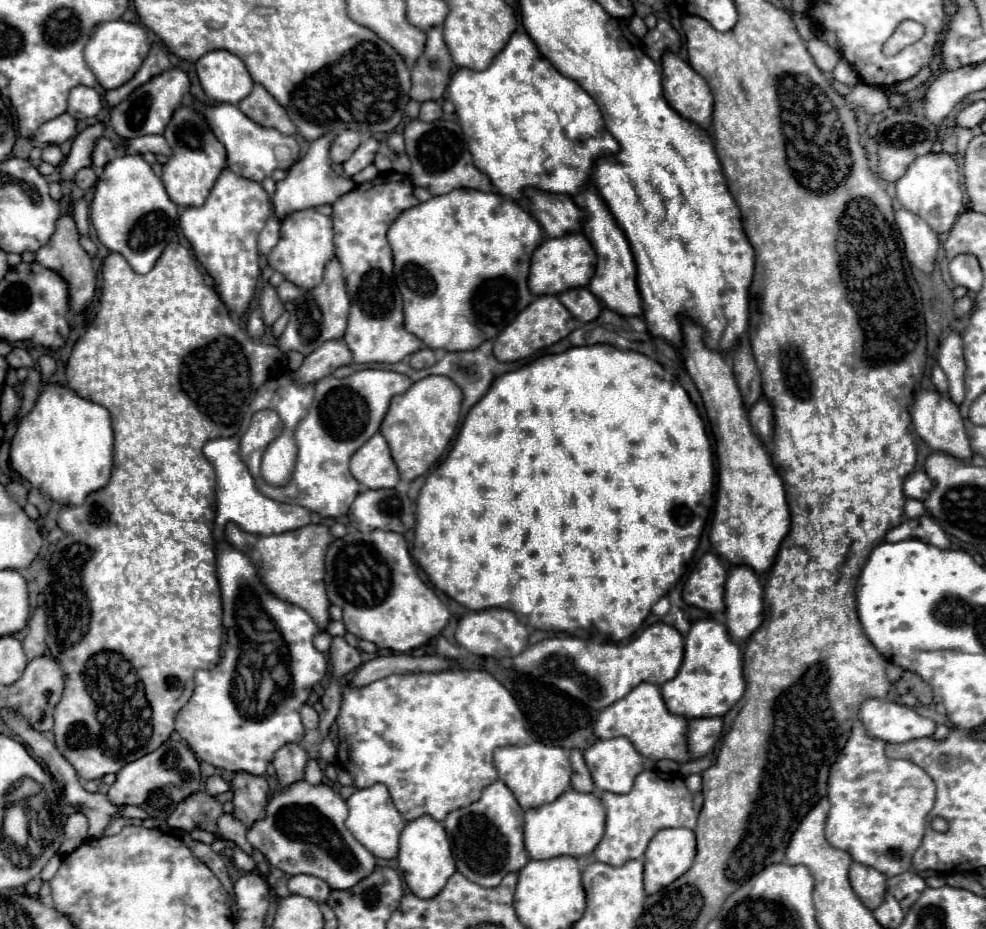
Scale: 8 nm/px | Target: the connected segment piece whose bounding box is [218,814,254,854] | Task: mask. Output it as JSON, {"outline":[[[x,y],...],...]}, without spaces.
{"outline":[[[224,814],[218,818],[218,836],[236,844],[246,854],[252,854],[254,850],[246,840],[246,826],[240,820],[236,820],[232,814]]]}

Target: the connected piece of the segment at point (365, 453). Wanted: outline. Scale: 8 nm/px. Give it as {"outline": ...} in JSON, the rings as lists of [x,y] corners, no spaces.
{"outline":[[[380,432],[352,456],[350,470],[352,476],[368,488],[394,488],[400,480],[390,448]]]}

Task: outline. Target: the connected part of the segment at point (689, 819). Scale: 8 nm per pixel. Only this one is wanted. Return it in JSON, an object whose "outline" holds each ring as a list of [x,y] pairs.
{"outline":[[[644,770],[636,776],[634,788],[628,794],[600,792],[598,798],[606,808],[606,832],[594,850],[598,862],[622,866],[628,860],[642,858],[652,836],[662,828],[684,826],[694,830],[698,814],[692,808],[692,794],[684,786],[684,778],[668,776],[660,770]]]}

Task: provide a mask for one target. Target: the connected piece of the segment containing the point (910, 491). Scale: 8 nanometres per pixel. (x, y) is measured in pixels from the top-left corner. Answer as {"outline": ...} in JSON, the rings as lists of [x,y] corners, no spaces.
{"outline":[[[918,470],[918,472],[908,476],[908,480],[904,484],[904,494],[908,498],[926,500],[926,496],[930,494],[930,488],[932,488],[932,480],[926,476],[924,470]]]}

